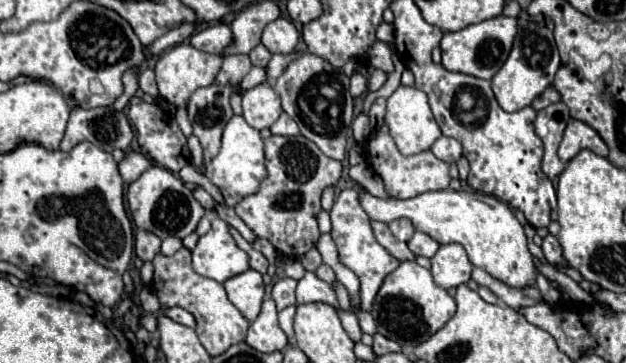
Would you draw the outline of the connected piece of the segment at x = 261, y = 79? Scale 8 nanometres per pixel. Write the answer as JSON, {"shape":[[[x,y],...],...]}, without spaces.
{"shape":[[[252,67],[252,71],[242,79],[240,87],[246,91],[246,89],[252,89],[256,85],[262,85],[262,83],[268,83],[268,73],[264,67]]]}

